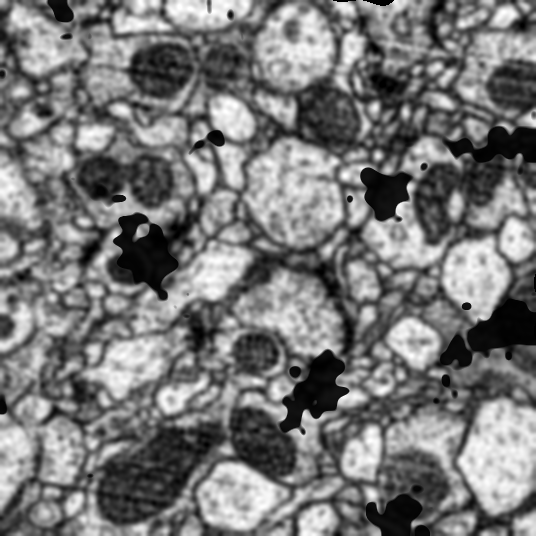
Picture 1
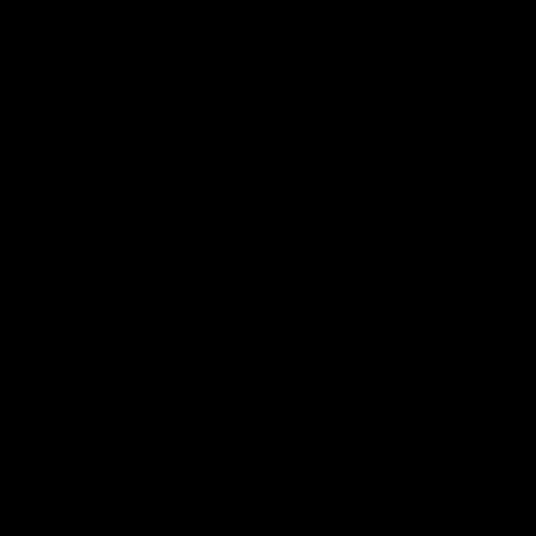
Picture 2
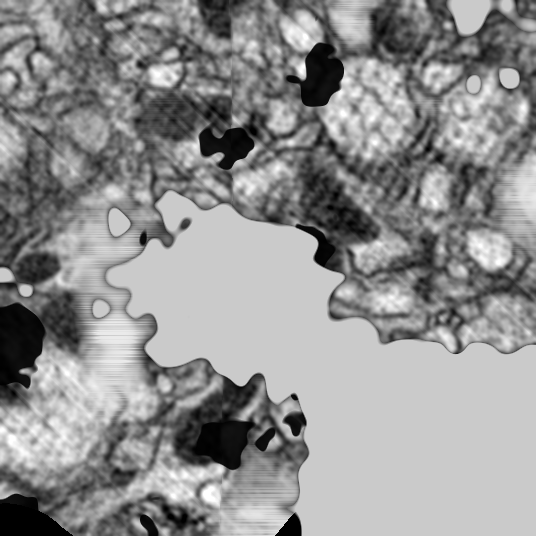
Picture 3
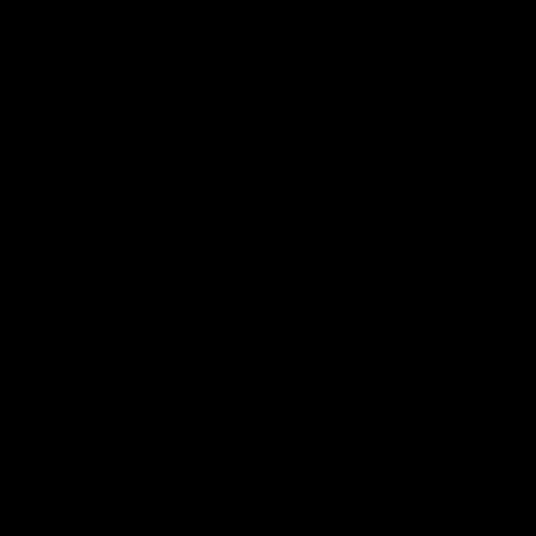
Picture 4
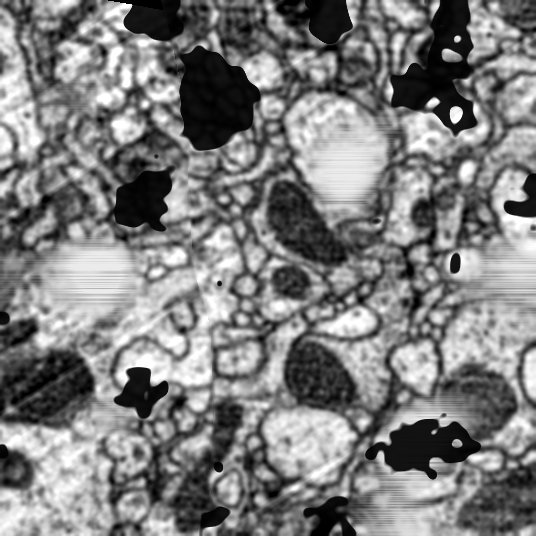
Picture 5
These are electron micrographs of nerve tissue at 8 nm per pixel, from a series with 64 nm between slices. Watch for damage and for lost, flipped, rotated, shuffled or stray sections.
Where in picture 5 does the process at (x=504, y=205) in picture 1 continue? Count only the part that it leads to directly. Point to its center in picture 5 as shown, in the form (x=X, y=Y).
(x=525, y=145)

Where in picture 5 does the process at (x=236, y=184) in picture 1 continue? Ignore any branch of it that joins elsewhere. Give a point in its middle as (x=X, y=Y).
(x=272, y=105)

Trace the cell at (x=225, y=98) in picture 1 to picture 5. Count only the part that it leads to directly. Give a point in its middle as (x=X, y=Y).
(x=265, y=72)

